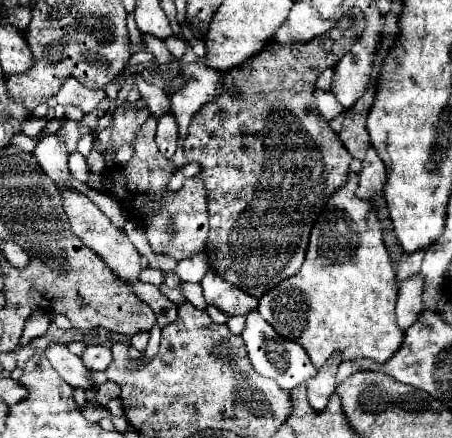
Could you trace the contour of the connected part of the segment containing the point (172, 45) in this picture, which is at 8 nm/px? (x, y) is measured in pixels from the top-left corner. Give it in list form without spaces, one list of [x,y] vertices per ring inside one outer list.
[[[169,37],[169,39],[165,41],[165,45],[167,45],[167,49],[171,51],[171,55],[173,55],[175,59],[181,59],[181,57],[187,53],[187,45],[185,45],[181,39]]]

